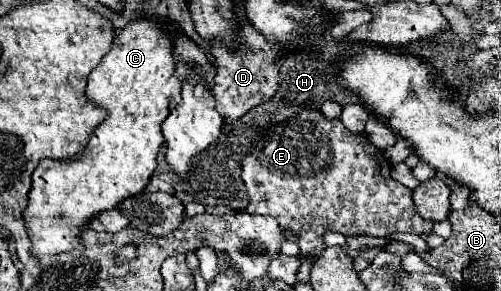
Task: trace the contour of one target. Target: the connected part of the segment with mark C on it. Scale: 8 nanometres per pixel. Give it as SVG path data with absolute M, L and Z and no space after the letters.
M134 20L130 22L112 42L112 50L108 56L102 58L100 66L96 66L90 76L88 76L88 86L86 86L86 96L102 110L106 110L104 122L100 122L84 148L82 154L76 158L66 158L64 160L52 160L44 158L34 174L32 174L32 190L28 196L28 206L24 210L24 222L28 236L32 240L32 256L54 256L62 252L72 252L80 250L84 246L82 242L82 230L88 228L88 222L104 212L104 210L114 210L120 206L130 196L140 194L154 168L156 168L156 158L158 152L164 144L162 136L162 122L170 114L170 100L180 100L180 80L174 78L174 62L172 62L172 38L168 36L166 24L160 24L156 20Z

